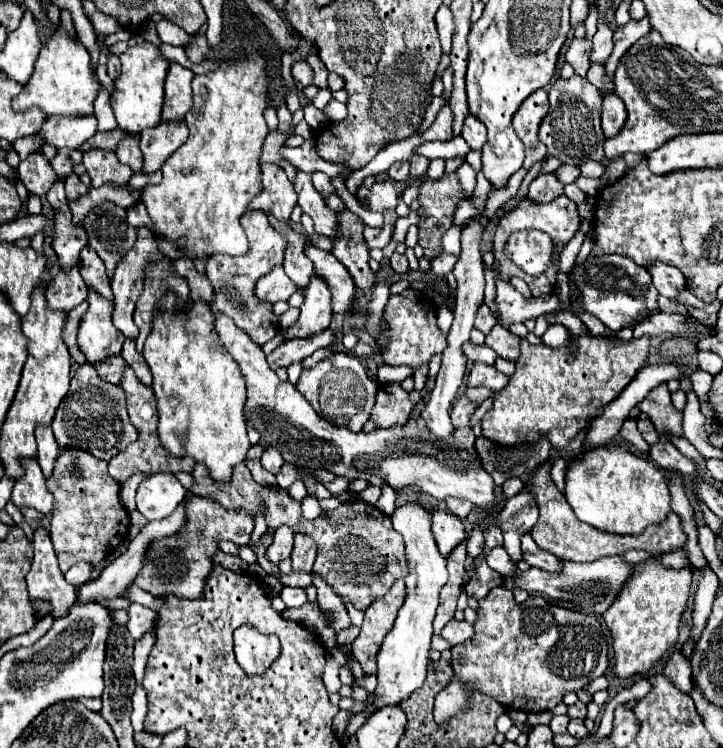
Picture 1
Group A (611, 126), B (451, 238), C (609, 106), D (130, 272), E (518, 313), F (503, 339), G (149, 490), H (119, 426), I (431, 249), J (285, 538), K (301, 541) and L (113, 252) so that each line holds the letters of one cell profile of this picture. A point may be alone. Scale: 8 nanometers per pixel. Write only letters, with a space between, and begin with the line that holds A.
A C
B
D
E
F
G
H
I
J
K
L

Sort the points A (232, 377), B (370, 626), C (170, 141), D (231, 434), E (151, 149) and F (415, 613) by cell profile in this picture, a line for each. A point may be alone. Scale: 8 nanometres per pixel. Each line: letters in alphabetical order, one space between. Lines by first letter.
A D
B
C E
F

